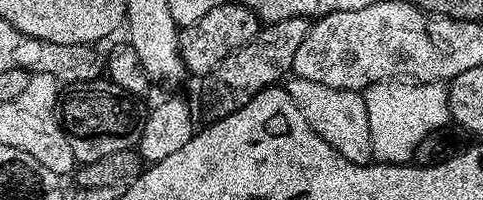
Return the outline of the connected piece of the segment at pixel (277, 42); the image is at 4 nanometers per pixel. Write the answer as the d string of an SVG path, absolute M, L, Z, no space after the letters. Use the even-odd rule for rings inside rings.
M292 17L282 21L270 21L258 32L251 43L239 47L227 59L219 62L213 70L204 74L201 85L201 113L206 122L218 121L239 107L247 107L259 91L276 85L292 70L295 51L307 35L311 21L307 17ZM285 73L285 74L284 74Z

